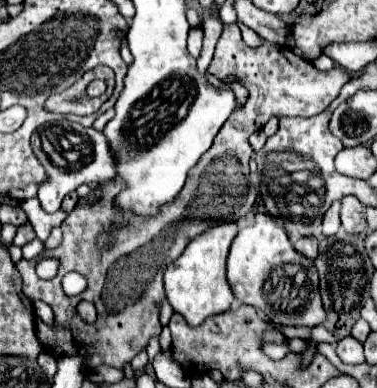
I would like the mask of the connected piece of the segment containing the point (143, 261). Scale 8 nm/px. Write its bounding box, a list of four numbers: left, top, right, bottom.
[17,24,351,370]

